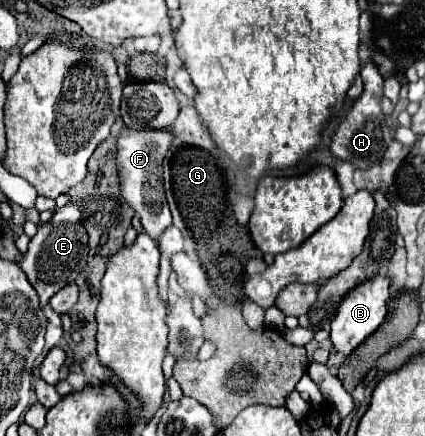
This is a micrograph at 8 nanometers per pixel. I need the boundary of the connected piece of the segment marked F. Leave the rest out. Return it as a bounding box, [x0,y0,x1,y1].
[116,128,174,238]

